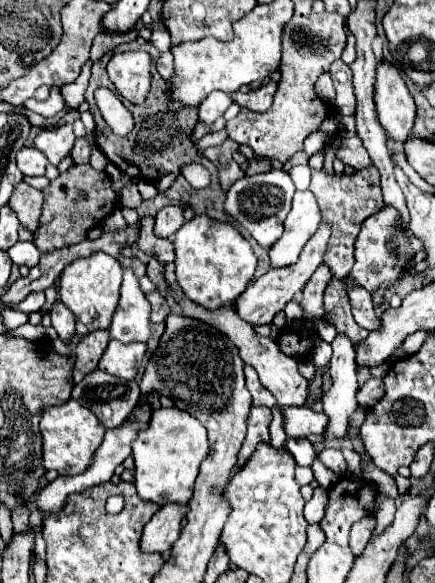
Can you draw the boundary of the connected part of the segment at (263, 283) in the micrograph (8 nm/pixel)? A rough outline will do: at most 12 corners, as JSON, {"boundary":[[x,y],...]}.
{"boundary":[[320,225],[298,261],[270,269],[232,303],[264,325],[306,285],[330,237]]}

